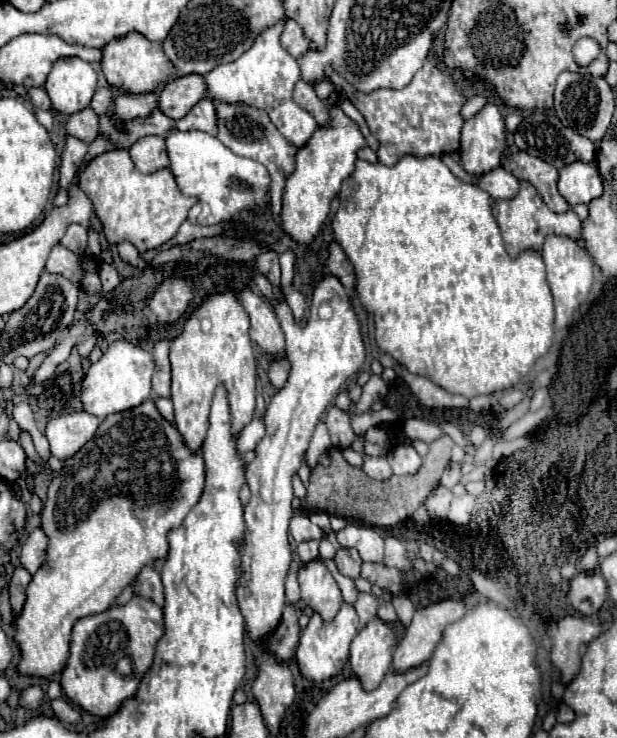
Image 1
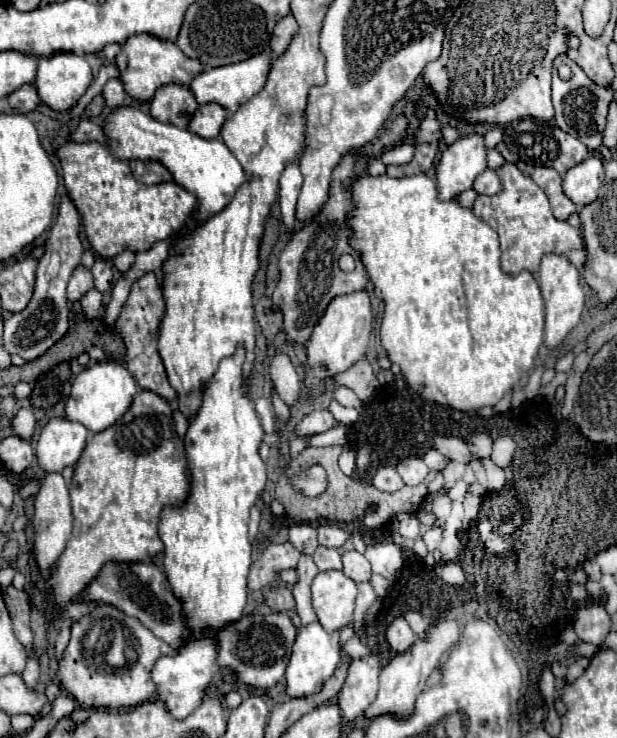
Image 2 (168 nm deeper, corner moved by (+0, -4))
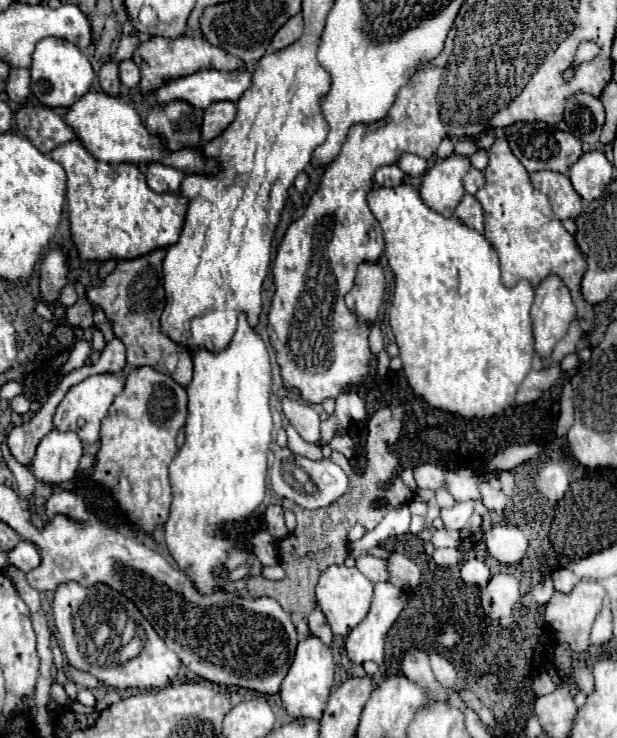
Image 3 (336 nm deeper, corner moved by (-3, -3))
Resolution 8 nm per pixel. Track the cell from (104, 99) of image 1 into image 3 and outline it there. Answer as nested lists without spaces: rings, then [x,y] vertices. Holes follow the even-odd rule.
[[[131,58],[119,62],[119,78],[121,78],[121,82],[123,82],[125,86],[129,86],[129,88],[135,88],[135,86],[139,84],[141,72],[139,72],[137,64],[135,64]]]

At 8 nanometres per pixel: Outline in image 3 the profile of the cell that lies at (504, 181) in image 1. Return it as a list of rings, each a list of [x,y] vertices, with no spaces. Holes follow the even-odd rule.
[[[471,168],[471,170],[465,174],[463,184],[465,184],[465,192],[475,194],[475,192],[477,192],[477,190],[479,190],[479,188],[485,184],[483,172],[481,172],[481,170],[477,170],[477,168]]]

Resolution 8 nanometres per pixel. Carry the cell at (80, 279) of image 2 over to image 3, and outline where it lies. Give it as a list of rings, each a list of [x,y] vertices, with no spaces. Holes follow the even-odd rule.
[[[157,248],[145,256],[117,262],[115,270],[103,280],[101,286],[89,288],[89,302],[103,308],[105,316],[111,320],[115,336],[127,348],[129,366],[153,366],[155,370],[169,374],[181,386],[187,386],[193,374],[191,350],[183,344],[173,342],[161,332],[161,312],[165,308],[165,288],[163,288],[163,258],[165,248]]]

